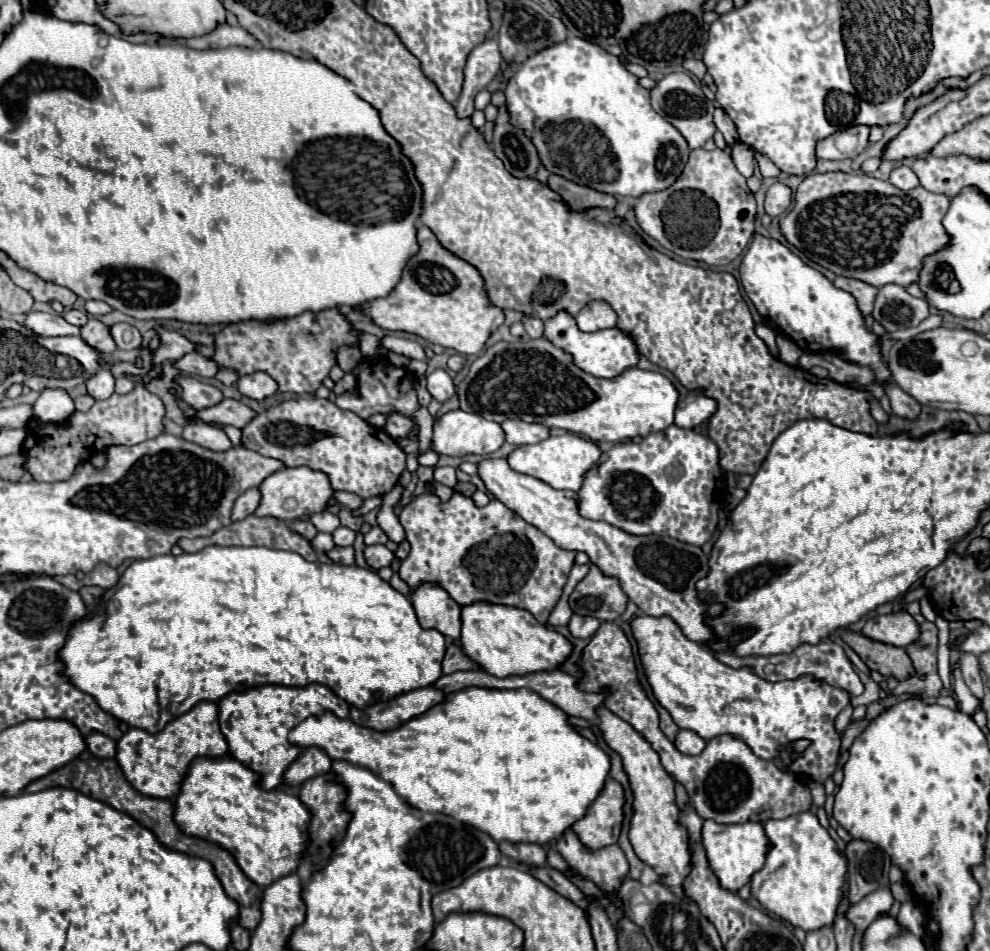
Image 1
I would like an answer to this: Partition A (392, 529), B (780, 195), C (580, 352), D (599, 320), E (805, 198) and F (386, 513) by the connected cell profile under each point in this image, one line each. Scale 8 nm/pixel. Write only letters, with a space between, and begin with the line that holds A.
A F
B
C
D
E

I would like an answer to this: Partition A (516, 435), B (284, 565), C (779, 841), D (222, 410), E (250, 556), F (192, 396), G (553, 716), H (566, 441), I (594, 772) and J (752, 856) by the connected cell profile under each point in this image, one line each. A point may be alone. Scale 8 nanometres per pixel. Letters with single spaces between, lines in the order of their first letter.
A
B E
C
D
F
G I
H
J

